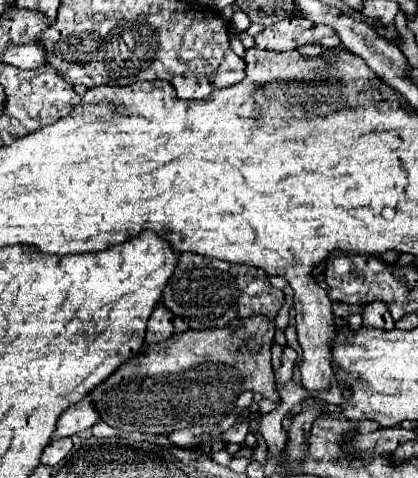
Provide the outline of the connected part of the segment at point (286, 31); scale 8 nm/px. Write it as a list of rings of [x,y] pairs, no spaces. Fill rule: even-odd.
[[[303,17],[285,19],[281,23],[275,23],[273,27],[265,27],[255,37],[255,47],[269,51],[289,51],[311,43],[323,47],[337,47],[341,41],[333,29],[313,25],[309,19]]]

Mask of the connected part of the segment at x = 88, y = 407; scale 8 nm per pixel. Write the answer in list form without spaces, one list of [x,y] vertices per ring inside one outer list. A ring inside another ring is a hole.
[[[91,397],[81,399],[79,403],[71,405],[57,421],[57,433],[53,433],[53,439],[59,437],[71,437],[75,433],[81,433],[85,429],[91,429],[95,423],[101,421],[97,409],[93,407],[93,401],[89,401]]]

